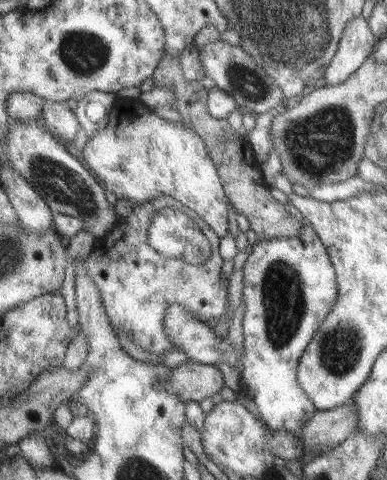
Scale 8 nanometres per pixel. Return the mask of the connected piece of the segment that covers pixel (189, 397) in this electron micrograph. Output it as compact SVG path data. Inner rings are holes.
M189 361L170 368L170 377L166 378L164 387L174 395L177 395L181 402L186 404L191 401L201 402L203 399L212 398L215 393L221 392L224 386L223 373L214 365Z

